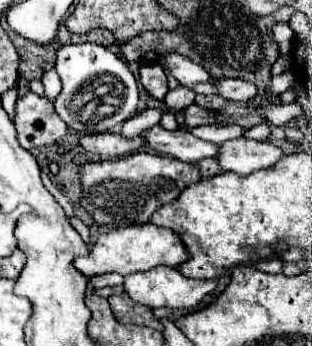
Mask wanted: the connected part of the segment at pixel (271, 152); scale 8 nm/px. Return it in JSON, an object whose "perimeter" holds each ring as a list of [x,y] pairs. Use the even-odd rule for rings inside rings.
{"perimeter":[[[232,139],[220,145],[218,163],[224,171],[234,171],[238,175],[250,175],[260,169],[274,167],[284,157],[284,151],[268,141],[254,139]]]}

